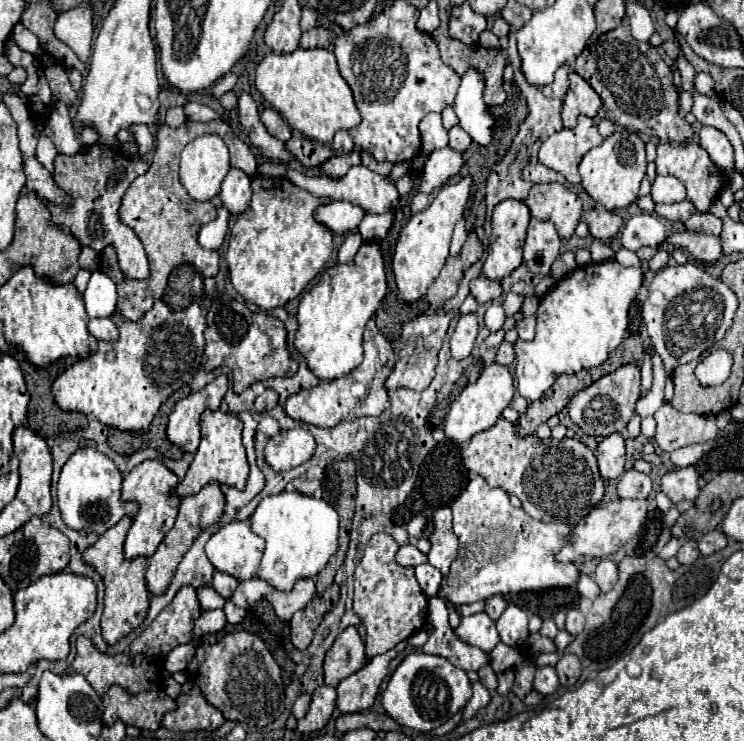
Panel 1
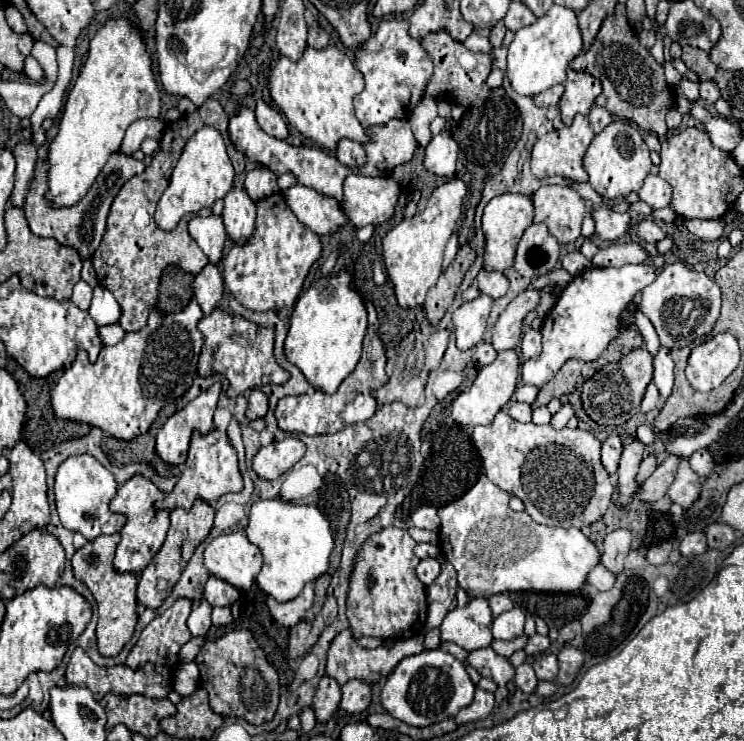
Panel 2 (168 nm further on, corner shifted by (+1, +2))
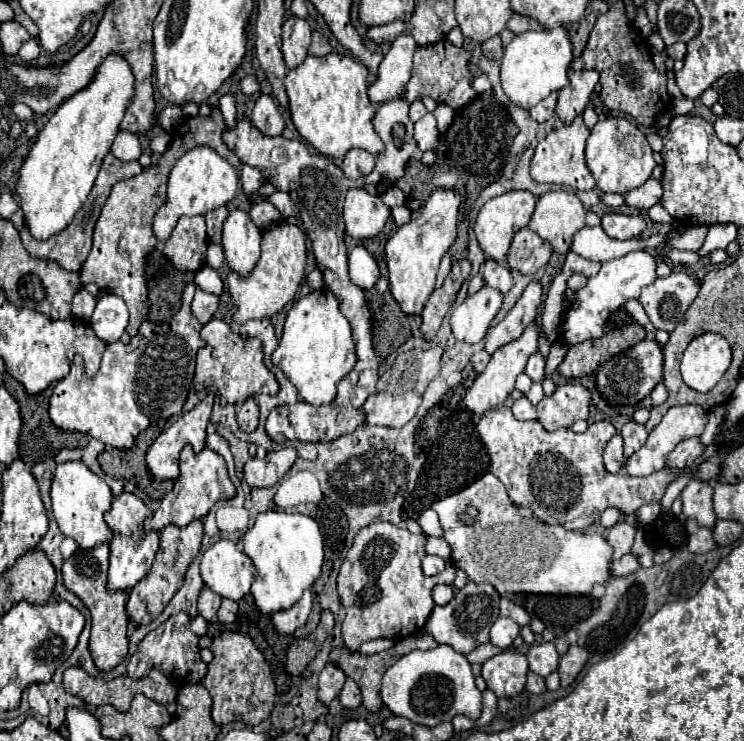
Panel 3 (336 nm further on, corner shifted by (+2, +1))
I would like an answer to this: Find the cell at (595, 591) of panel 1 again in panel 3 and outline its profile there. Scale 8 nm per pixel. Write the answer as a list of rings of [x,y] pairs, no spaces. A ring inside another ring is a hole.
[[[626,553],[624,557],[616,559],[612,563],[612,575],[614,577],[622,577],[622,575],[630,575],[634,571],[640,569],[640,563],[638,563],[638,557],[634,553]]]

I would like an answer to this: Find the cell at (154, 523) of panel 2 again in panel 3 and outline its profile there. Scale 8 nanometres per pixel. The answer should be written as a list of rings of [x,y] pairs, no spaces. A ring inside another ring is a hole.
[[[122,493],[114,497],[112,509],[104,515],[106,525],[112,529],[114,539],[110,541],[110,569],[108,569],[108,589],[110,591],[130,591],[154,563],[154,555],[158,551],[158,533],[144,533],[144,519],[150,515],[150,509],[132,493]]]

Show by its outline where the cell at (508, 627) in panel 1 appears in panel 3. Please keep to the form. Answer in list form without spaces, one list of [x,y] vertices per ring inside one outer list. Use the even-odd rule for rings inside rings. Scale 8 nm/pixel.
[[[498,617],[490,629],[490,643],[494,643],[500,649],[508,649],[518,633],[520,633],[520,627],[512,619]]]

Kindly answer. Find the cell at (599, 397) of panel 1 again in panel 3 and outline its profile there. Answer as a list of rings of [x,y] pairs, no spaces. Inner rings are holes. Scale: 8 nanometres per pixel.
[[[644,339],[642,343],[622,351],[614,359],[606,361],[598,371],[596,371],[596,385],[598,391],[608,399],[612,405],[636,405],[640,403],[650,391],[662,381],[662,345],[658,345],[656,339]]]

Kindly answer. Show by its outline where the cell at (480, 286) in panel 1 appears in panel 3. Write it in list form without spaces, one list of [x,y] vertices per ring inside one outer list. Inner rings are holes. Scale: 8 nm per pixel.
[[[486,259],[486,263],[482,265],[482,277],[484,277],[486,285],[490,285],[502,293],[508,293],[512,287],[510,269],[506,265],[496,263],[494,259]]]

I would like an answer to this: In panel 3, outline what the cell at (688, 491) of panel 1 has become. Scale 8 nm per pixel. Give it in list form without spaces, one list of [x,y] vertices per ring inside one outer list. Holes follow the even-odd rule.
[[[690,479],[690,483],[682,491],[682,503],[684,503],[684,517],[686,519],[696,519],[700,527],[714,527],[716,515],[712,509],[712,493],[714,489],[700,481],[700,479]]]

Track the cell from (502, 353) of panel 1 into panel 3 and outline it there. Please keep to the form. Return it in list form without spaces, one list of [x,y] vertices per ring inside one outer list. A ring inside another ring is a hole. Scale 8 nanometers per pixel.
[[[532,281],[522,297],[516,301],[516,305],[508,311],[508,315],[488,331],[486,335],[486,351],[492,355],[498,347],[518,339],[522,335],[522,331],[536,319],[538,307],[542,303],[542,283],[540,281]]]

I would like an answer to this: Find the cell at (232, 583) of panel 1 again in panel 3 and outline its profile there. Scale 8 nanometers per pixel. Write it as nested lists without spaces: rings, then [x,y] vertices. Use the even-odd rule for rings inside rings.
[[[208,587],[202,589],[202,595],[198,597],[198,613],[206,619],[206,621],[212,621],[216,617],[216,611],[220,607],[220,601],[222,597],[214,591],[210,591]]]

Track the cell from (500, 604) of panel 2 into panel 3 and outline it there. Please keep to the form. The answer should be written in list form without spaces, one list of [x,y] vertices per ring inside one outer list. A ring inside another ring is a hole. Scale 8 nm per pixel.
[[[502,599],[502,601],[500,601],[500,615],[514,619],[520,627],[524,627],[524,625],[530,623],[530,615],[528,615],[522,607],[518,607],[516,603],[512,603],[512,601],[508,601],[508,599]]]

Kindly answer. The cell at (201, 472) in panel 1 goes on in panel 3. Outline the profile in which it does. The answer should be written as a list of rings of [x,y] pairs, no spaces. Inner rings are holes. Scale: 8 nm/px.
[[[184,447],[180,453],[180,475],[174,481],[174,489],[164,495],[160,501],[160,507],[154,511],[152,517],[144,521],[144,531],[162,531],[166,525],[176,525],[176,527],[186,527],[194,519],[204,519],[212,505],[222,501],[222,499],[232,499],[236,495],[236,489],[228,477],[226,463],[224,459],[210,451],[202,449],[200,453],[194,453],[190,447]]]

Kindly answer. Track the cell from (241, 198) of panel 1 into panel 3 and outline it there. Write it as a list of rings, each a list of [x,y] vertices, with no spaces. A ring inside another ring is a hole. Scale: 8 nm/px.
[[[234,209],[228,215],[224,223],[222,247],[230,269],[240,277],[250,275],[254,265],[258,263],[260,239],[262,239],[262,231],[252,223],[246,211]]]

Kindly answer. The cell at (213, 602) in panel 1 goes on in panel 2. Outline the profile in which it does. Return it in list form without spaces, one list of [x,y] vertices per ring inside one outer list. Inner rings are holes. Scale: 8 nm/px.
[[[205,598],[199,602],[193,602],[193,612],[187,620],[187,626],[193,637],[206,636],[211,626],[211,604]]]

